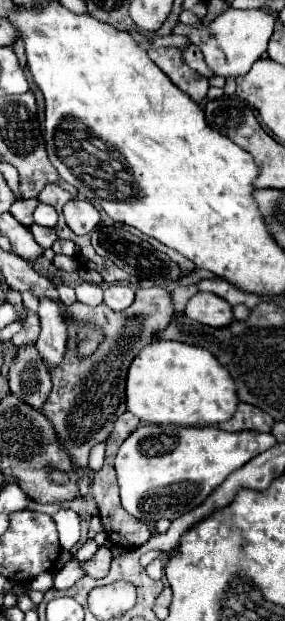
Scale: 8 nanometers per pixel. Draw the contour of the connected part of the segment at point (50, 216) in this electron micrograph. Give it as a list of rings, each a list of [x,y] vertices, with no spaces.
[[[38,205],[34,211],[34,223],[40,223],[44,227],[54,227],[58,221],[58,213],[50,205]]]

